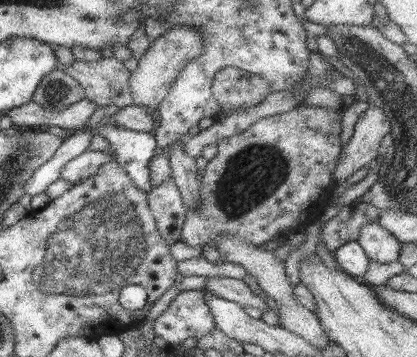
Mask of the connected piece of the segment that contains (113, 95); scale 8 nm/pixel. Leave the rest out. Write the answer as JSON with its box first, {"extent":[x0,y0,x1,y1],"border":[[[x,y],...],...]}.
{"extent":[54,57,131,106],"border":[[[100,57],[98,61],[75,61],[63,66],[56,63],[54,70],[69,75],[83,89],[84,98],[101,106],[131,106],[128,78],[130,72],[114,57]]]}

